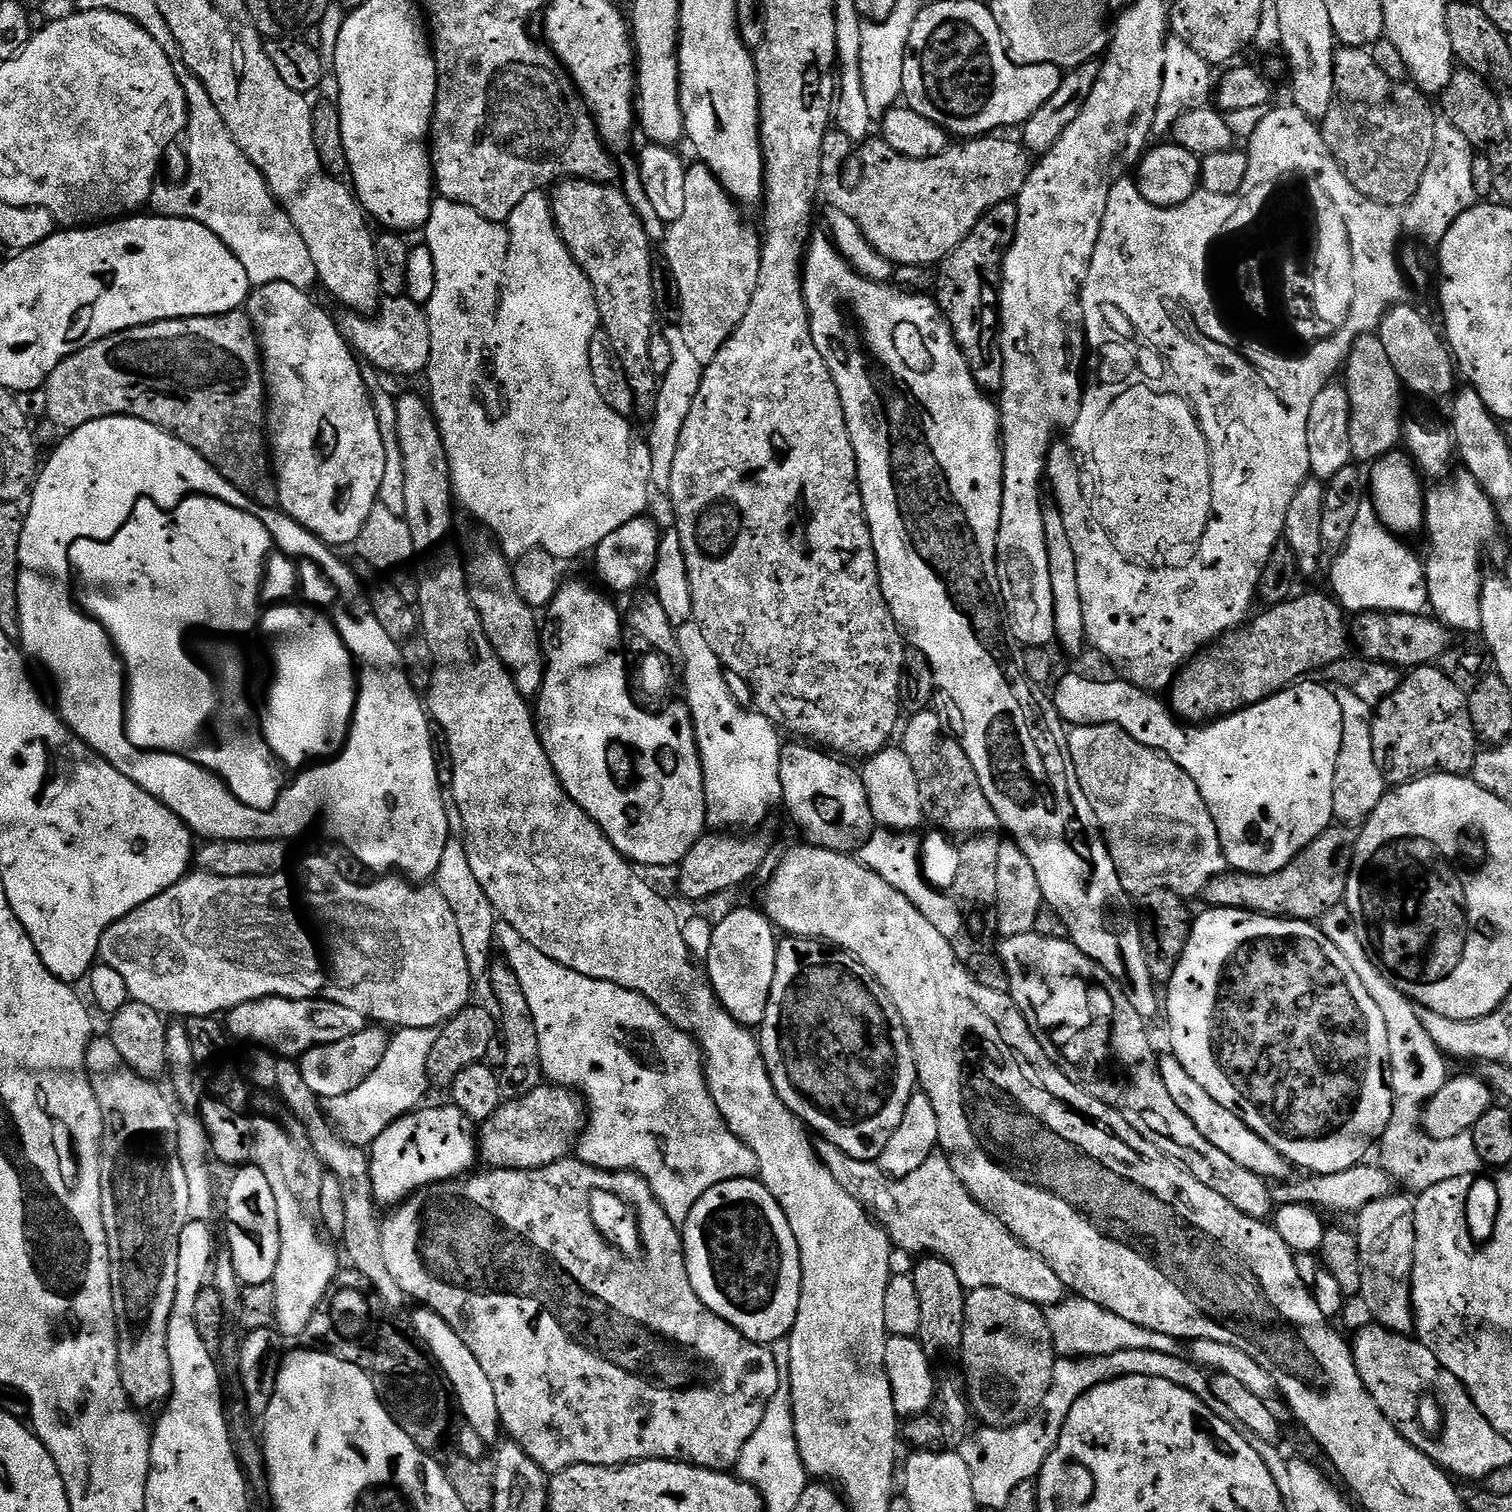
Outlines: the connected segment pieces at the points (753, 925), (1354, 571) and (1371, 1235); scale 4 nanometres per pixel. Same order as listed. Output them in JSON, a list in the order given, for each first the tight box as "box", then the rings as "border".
[{"box":[706,908,777,1029],"border":[[[736,908],[729,916],[715,921],[712,929],[712,941],[706,953],[708,983],[725,1010],[750,1029],[755,1029],[766,1018],[766,1006],[774,986],[777,943],[777,929],[763,911],[757,909],[755,912],[752,908]]]},{"box":[1331,502,1429,614],"border":[[[1365,502],[1346,546],[1332,564],[1331,595],[1348,614],[1362,612],[1418,612],[1429,607],[1425,565],[1407,548],[1401,537],[1388,531],[1374,506]]]},{"box":[1354,1195,1416,1334],"border":[[[1403,1195],[1383,1196],[1360,1209],[1354,1231],[1362,1262],[1360,1296],[1366,1298],[1373,1321],[1392,1332],[1408,1334],[1416,1322],[1412,1312],[1416,1206],[1411,1195]]]}]

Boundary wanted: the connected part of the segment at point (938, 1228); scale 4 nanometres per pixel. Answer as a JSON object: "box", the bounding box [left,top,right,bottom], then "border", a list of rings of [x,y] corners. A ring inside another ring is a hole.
{"box":[816,1139,1065,1306],"border":[[[821,1139],[816,1144],[816,1152],[830,1174],[838,1178],[838,1186],[851,1192],[875,1216],[899,1251],[912,1252],[914,1256],[940,1256],[954,1266],[954,1274],[958,1274],[958,1282],[962,1282],[965,1290],[1007,1290],[1009,1294],[1041,1306],[1065,1299],[1062,1278],[1054,1274],[1046,1258],[1014,1238],[994,1213],[973,1200],[958,1174],[954,1174],[947,1156],[934,1154],[913,1173],[891,1177],[880,1169],[879,1163],[850,1158],[850,1154],[838,1150],[829,1140]]]}

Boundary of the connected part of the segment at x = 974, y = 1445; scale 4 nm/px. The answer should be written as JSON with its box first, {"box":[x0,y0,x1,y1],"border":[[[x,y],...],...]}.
{"box":[958,1349,1237,1510],"border":[[[1128,1349],[1097,1356],[1065,1356],[1057,1359],[1050,1390],[1046,1390],[1046,1398],[1042,1398],[1038,1410],[1029,1420],[1023,1420],[1021,1424],[1015,1424],[1009,1428],[977,1427],[977,1432],[969,1440],[964,1440],[958,1445],[959,1454],[970,1470],[974,1498],[981,1509],[994,1507],[997,1510],[1003,1510],[1010,1494],[1020,1484],[1035,1481],[1039,1477],[1046,1458],[1054,1450],[1054,1446],[1058,1446],[1062,1426],[1066,1426],[1066,1418],[1070,1418],[1070,1410],[1074,1402],[1078,1402],[1082,1394],[1086,1394],[1094,1386],[1104,1384],[1108,1380],[1117,1380],[1126,1376],[1156,1377],[1174,1382],[1175,1385],[1190,1390],[1223,1420],[1237,1419],[1230,1406],[1214,1396],[1209,1375],[1195,1361],[1183,1355]]]}

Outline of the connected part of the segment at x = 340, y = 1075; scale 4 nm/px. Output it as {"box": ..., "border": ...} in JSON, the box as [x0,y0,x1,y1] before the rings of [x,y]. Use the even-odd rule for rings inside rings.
{"box":[299,1026,389,1101],"border":[[[366,1026],[362,1031],[350,1034],[350,1038],[342,1038],[342,1042],[312,1048],[299,1057],[302,1077],[321,1101],[338,1098],[338,1094],[350,1094],[354,1086],[362,1086],[362,1082],[378,1070],[378,1062],[386,1058],[389,1039],[389,1033],[383,1027]]]}

